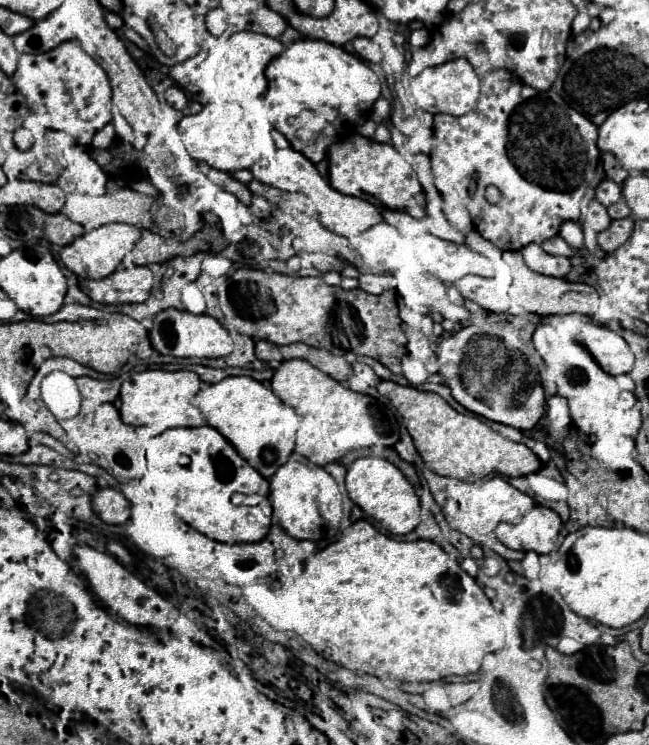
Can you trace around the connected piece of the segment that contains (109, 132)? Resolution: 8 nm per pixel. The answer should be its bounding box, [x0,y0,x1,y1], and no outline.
[94,124,114,148]

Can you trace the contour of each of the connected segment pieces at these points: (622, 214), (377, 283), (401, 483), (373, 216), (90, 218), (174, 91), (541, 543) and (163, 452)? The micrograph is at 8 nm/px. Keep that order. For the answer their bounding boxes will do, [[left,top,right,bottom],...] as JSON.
[[608,200,632,218],[360,274,394,294],[346,456,420,534],[276,148,382,238],[64,188,154,230],[166,86,188,110],[494,504,560,554],[146,424,272,542]]

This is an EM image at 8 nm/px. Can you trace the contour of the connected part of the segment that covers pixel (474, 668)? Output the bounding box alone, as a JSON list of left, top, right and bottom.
[302,520,504,682]

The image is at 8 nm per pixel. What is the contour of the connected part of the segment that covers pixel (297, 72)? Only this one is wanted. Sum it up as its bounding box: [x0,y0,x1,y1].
[264,40,382,126]

